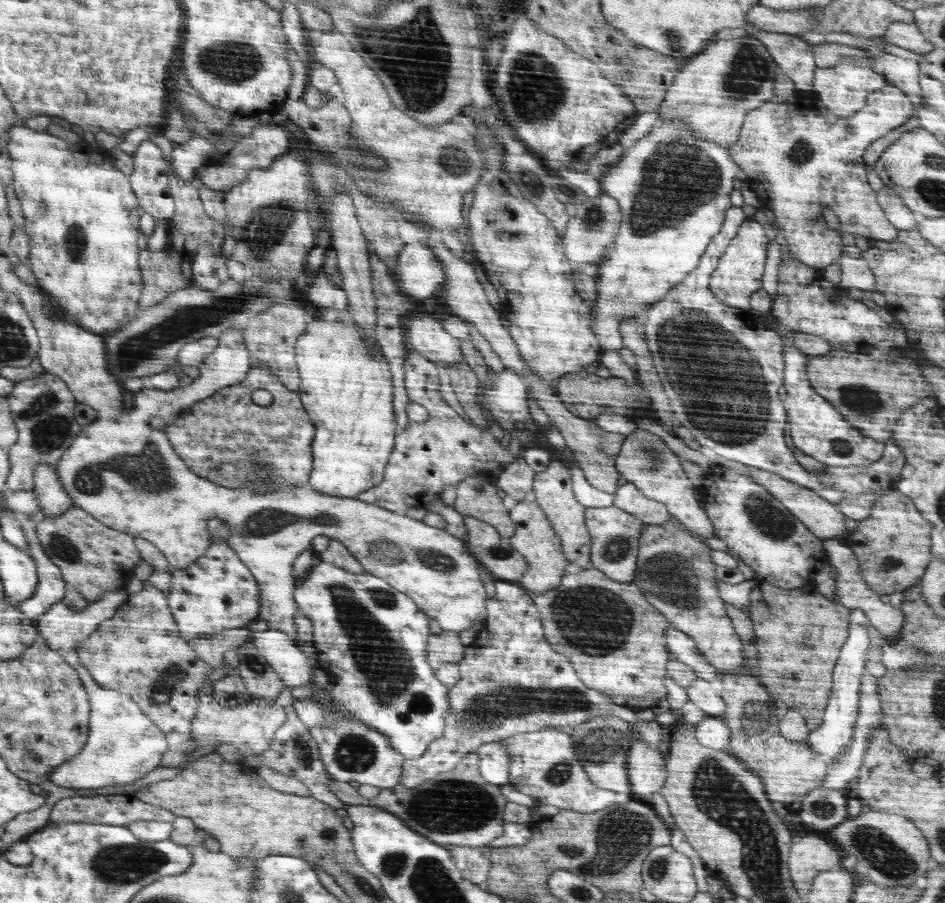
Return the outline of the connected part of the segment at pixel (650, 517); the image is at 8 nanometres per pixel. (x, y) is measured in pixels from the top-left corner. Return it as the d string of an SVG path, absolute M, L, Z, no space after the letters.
M632 482L619 486L614 496L613 505L616 508L638 516L640 520L643 520L648 525L661 525L672 519L669 509L666 508L663 502L658 502L658 500L647 497Z

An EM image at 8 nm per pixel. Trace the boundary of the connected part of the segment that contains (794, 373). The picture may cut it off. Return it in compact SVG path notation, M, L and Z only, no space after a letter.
M781 341L784 345L785 387L784 400L789 412L792 444L800 452L815 458L825 465L848 468L870 466L884 456L885 441L867 437L858 427L837 412L836 406L825 400L809 380L809 357L796 349L792 341Z

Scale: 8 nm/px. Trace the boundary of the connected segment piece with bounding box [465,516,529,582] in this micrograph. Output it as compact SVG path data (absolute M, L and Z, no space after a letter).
M465 516L467 547L495 580L518 582L529 570L529 561L493 525Z

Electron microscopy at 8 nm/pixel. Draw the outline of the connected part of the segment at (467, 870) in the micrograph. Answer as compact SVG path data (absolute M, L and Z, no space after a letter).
M447 846L446 848L461 872L462 878L484 887L491 867L490 858L488 858L491 849L486 846L474 848Z

